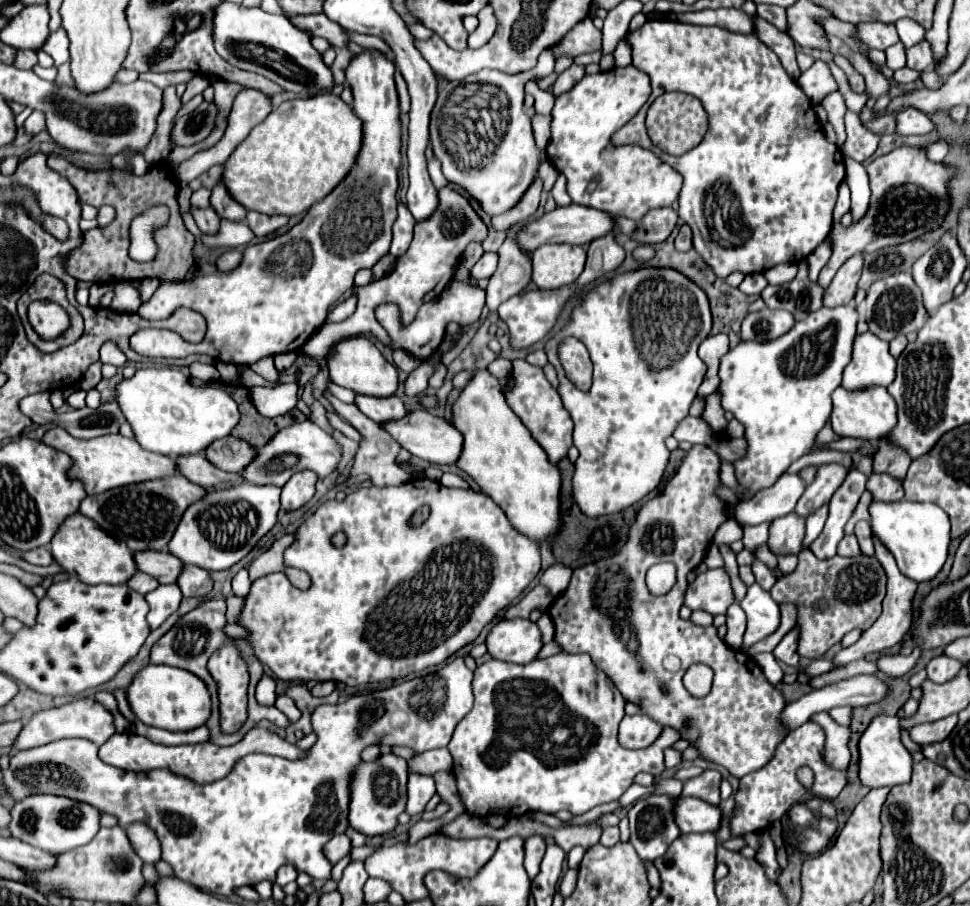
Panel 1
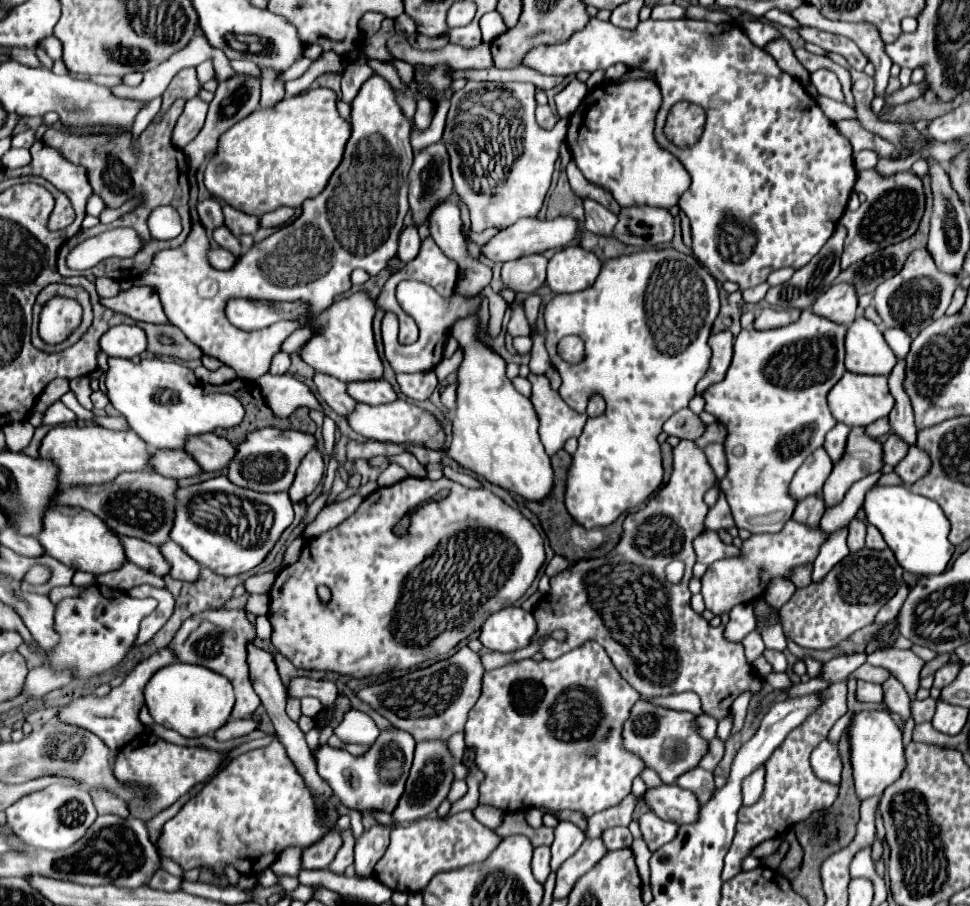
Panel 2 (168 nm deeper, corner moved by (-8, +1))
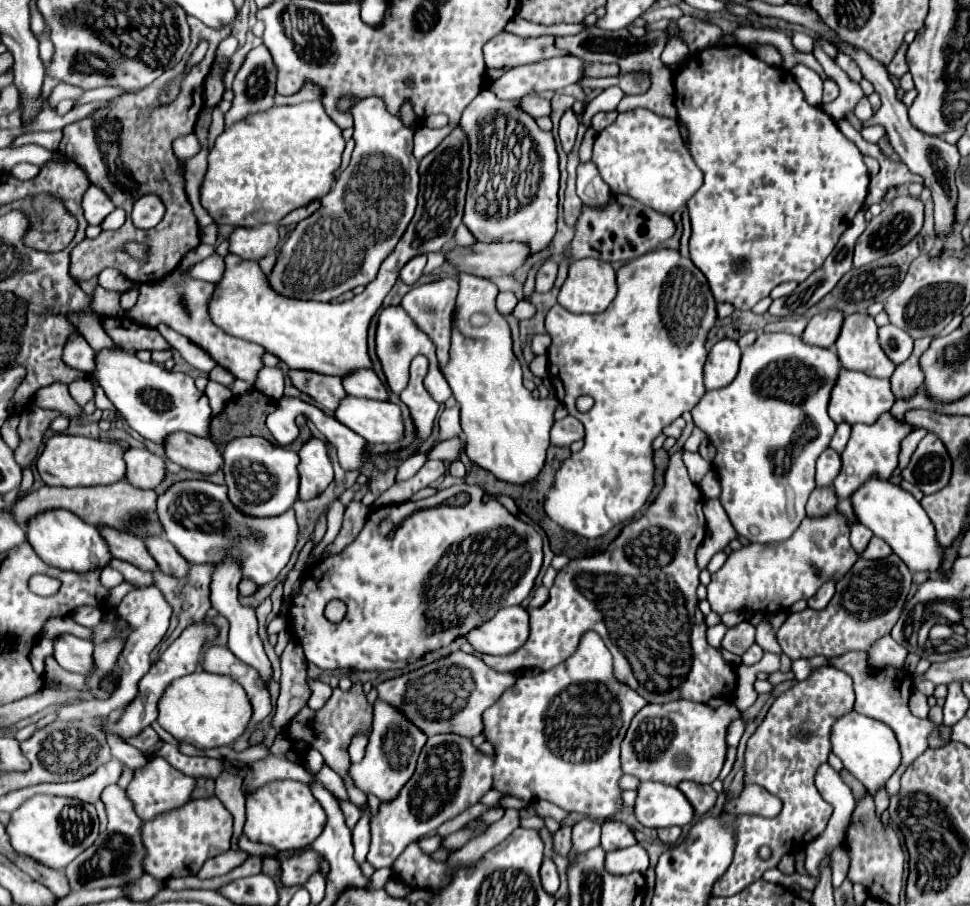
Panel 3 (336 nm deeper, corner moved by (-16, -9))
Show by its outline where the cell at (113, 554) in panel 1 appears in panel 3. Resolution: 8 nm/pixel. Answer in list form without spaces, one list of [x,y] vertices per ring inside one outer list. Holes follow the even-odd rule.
[[[50,510],[50,514],[38,514],[36,518],[32,518],[32,522],[28,522],[26,534],[34,552],[48,566],[78,572],[78,574],[110,566],[112,554],[108,550],[108,542],[104,542],[98,528],[88,526],[82,518],[76,518],[76,514],[68,510]]]

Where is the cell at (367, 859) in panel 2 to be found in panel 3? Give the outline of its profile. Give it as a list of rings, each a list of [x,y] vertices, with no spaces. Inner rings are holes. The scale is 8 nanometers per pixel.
[[[438,734],[424,744],[418,768],[398,794],[396,802],[380,804],[378,816],[370,820],[372,844],[368,862],[378,868],[388,868],[404,852],[408,842],[416,842],[422,836],[434,832],[442,822],[464,812],[476,804],[484,792],[492,788],[492,756],[480,754],[468,738],[456,734]]]

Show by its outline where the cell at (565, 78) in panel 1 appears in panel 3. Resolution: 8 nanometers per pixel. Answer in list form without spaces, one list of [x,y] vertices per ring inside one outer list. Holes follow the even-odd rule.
[[[568,108],[560,120],[560,142],[564,152],[572,150],[574,138],[576,138],[576,130],[578,130],[578,116],[572,108]]]

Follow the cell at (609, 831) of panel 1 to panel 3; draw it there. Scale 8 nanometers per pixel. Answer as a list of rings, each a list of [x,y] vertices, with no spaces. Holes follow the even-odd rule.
[[[606,820],[602,824],[602,844],[600,846],[606,852],[628,848],[628,846],[634,846],[634,844],[636,844],[636,838],[634,838],[634,834],[630,832],[630,828],[624,822]]]

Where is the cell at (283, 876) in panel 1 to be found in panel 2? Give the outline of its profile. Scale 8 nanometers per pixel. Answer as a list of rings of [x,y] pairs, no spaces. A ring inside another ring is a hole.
[[[290,846],[290,848],[286,848],[284,852],[280,852],[276,856],[276,860],[270,868],[274,870],[274,874],[298,876],[298,872],[300,872],[300,854],[302,854],[300,846]]]

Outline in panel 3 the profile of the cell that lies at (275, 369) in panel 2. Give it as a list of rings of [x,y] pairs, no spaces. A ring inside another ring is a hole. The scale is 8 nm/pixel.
[[[266,368],[266,370],[260,370],[256,388],[268,398],[278,400],[284,396],[284,380],[286,380],[286,374],[280,368]]]

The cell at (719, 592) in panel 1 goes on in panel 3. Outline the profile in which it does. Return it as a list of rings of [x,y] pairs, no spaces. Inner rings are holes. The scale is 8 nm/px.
[[[834,512],[828,518],[804,518],[798,530],[792,534],[792,538],[776,544],[748,544],[740,550],[732,552],[726,560],[726,564],[712,574],[712,582],[708,584],[708,602],[716,614],[724,614],[730,610],[742,610],[742,612],[762,612],[762,614],[774,614],[780,610],[790,608],[798,600],[808,600],[816,594],[818,586],[824,584],[824,580],[840,580],[846,570],[858,560],[858,554],[852,550],[848,540],[850,528],[842,514]]]

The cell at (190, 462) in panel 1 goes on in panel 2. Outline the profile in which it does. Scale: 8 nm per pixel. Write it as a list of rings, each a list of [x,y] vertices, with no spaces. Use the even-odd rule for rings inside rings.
[[[154,450],[152,452],[152,470],[160,476],[174,480],[196,476],[200,466],[184,450]]]

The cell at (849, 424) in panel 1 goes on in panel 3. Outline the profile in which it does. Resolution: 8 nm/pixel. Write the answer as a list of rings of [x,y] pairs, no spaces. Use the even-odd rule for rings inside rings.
[[[842,370],[840,378],[832,390],[832,398],[830,398],[830,406],[828,406],[828,414],[836,424],[848,422],[848,424],[872,424],[876,422],[884,412],[888,412],[894,406],[896,398],[890,390],[890,380],[884,378],[872,378],[860,372],[848,372]]]

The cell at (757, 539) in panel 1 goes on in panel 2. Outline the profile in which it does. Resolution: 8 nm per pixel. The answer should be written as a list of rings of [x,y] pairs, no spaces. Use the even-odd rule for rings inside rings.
[[[802,310],[802,316],[784,328],[742,330],[734,340],[734,358],[724,380],[704,390],[704,410],[716,416],[728,432],[724,440],[728,472],[720,480],[720,488],[726,494],[738,528],[746,528],[752,534],[780,532],[786,520],[792,518],[796,500],[790,496],[790,482],[802,462],[824,444],[826,432],[836,426],[826,396],[832,384],[846,372],[844,334],[846,326],[824,320],[810,310]]]

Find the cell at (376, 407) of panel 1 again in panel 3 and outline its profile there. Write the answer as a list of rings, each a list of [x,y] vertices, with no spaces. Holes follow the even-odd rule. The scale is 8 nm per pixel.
[[[358,370],[356,374],[352,374],[352,378],[344,378],[342,382],[344,382],[344,390],[350,396],[388,402],[388,390],[380,382],[374,370]]]

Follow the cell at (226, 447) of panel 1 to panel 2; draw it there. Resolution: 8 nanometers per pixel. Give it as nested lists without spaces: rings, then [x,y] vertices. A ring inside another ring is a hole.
[[[216,434],[190,436],[188,444],[184,444],[184,452],[188,452],[204,472],[216,472],[228,466],[232,456],[236,454],[234,446]]]

